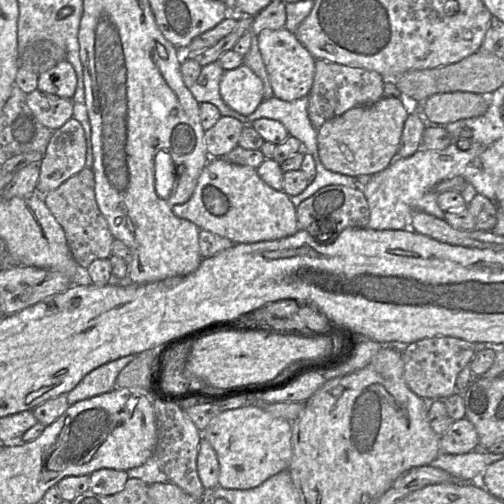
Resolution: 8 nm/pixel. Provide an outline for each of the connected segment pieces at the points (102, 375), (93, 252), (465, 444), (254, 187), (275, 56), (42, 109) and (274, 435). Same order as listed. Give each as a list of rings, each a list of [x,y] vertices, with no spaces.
[[[137,354],[121,357],[92,370],[67,393],[68,404],[71,406],[78,401],[112,391],[119,373],[134,359],[134,355]]]
[[[84,167],[57,189],[43,196],[46,206],[64,229],[72,256],[82,270],[85,271],[97,259],[110,258],[114,237],[95,200],[95,176],[92,169]]]
[[[465,417],[454,421],[439,441],[441,451],[447,454],[465,454],[479,448],[477,430]]]
[[[210,158],[202,171],[192,197],[185,203],[173,206],[173,213],[196,224],[200,229],[226,237],[237,243],[256,243],[279,240],[294,235],[299,230],[297,208],[291,197],[283,190],[277,191],[267,185],[257,173],[257,169],[231,163],[226,159]]]
[[[285,27],[277,30],[262,30],[256,36],[274,96],[286,101],[306,96],[312,88],[316,61],[309,50],[293,32]]]
[[[35,89],[26,95],[26,104],[37,120],[55,131],[73,116],[72,99],[61,98]]]
[[[257,405],[220,412],[202,431],[219,462],[218,486],[247,490],[288,469],[292,458],[291,422],[277,418]]]

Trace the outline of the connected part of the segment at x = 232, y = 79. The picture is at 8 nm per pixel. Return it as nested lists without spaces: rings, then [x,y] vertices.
[[[246,64],[225,70],[220,81],[220,95],[224,102],[242,115],[249,115],[263,101],[263,83]]]

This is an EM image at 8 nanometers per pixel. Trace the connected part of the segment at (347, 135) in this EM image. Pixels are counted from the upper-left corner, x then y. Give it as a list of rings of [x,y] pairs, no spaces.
[[[382,97],[378,101],[353,107],[324,122],[317,131],[318,153],[323,165],[330,171],[365,179],[387,168],[396,158],[403,126],[410,107],[404,97]]]

